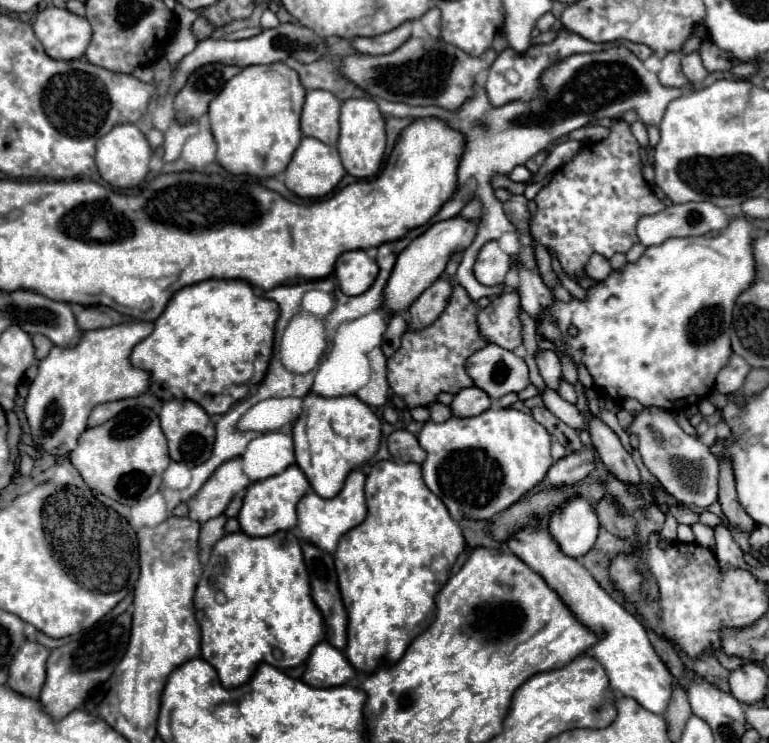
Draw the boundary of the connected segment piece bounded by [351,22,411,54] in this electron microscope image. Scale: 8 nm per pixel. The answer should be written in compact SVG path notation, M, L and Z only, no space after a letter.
M405 22L403 26L373 38L365 38L365 36L351 38L351 46L357 52L365 52L365 54L385 54L399 48L409 36L411 36L411 22Z

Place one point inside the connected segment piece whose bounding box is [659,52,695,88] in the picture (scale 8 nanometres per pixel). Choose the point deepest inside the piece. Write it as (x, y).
(670, 75)

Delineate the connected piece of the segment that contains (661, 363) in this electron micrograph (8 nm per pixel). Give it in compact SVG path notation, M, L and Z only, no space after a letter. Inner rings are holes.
M737 218L733 220L725 232L721 232L719 236L699 236L699 238L673 238L667 240L661 246L649 246L643 256L637 262L627 262L621 270L613 270L609 274L607 280L587 288L587 294L583 300L579 298L571 298L571 302L561 302L555 300L539 318L551 316L551 320L557 324L557 328L561 330L563 342L565 342L565 350L571 356L571 360L581 366L585 364L585 368L589 370L591 378L593 378L593 386L597 390L601 390L607 398L611 400L627 400L627 398L635 398L639 400L643 406L657 406L663 408L667 412L677 412L677 410L685 410L691 404L697 404L703 396L709 394L709 390L715 386L715 378L717 374L729 364L731 358L731 342L729 342L729 324L731 324L731 314L733 314L733 300L753 282L753 250L751 250L751 240L753 240L753 226L749 224L749 220L745 218ZM569 326L577 326L579 334L575 338L567 336L567 328Z

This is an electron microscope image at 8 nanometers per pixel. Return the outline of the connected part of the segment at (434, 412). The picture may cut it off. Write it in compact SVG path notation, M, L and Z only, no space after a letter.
M439 402L429 404L429 414L431 414L431 418L429 418L431 422L445 422L445 420L451 418L449 406L443 406L443 404L439 404Z

